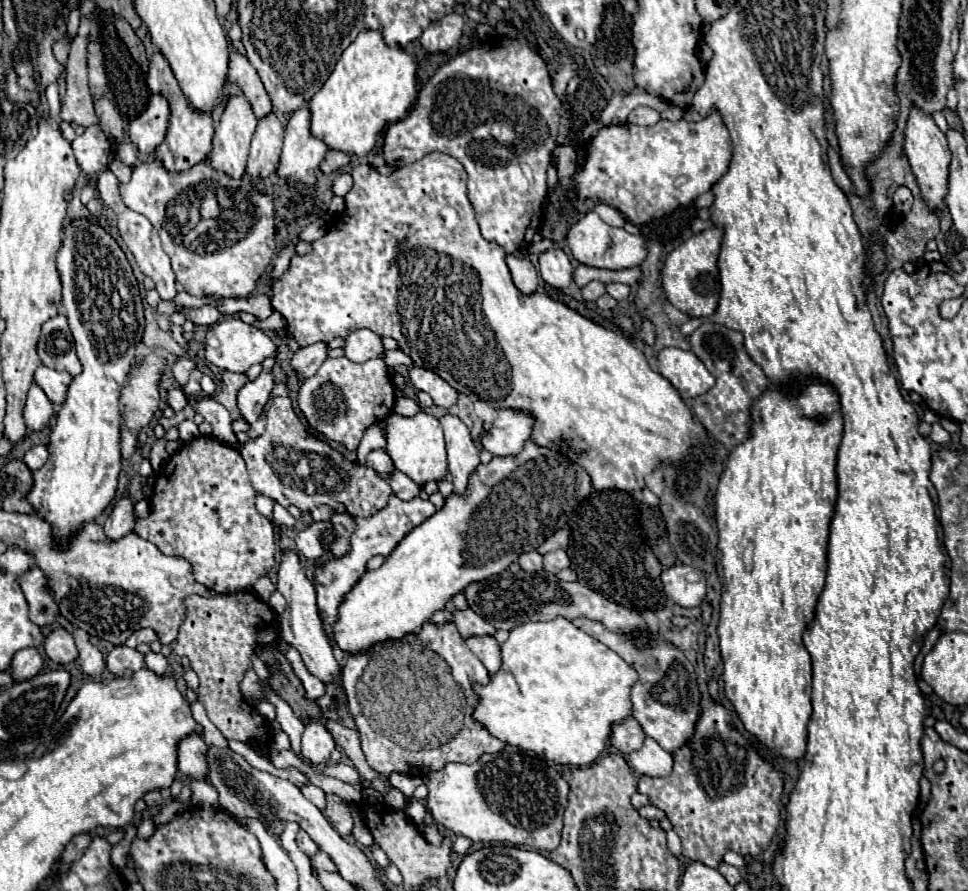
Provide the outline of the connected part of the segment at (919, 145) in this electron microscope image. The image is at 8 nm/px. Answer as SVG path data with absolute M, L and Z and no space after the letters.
M920 108L910 110L910 118L906 122L906 146L904 146L904 150L906 150L908 162L912 166L912 174L918 182L920 194L938 212L938 208L944 206L944 192L948 192L948 164L952 160L952 152L948 152L946 136L938 130L934 120L930 116L926 116Z

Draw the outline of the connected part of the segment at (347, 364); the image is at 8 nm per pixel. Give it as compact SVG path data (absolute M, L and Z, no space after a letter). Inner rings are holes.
M326 358L312 378L306 378L298 392L298 408L302 410L308 426L330 442L340 444L354 452L364 432L374 424L386 420L394 412L396 388L392 384L384 360L368 360L364 364L350 362L348 358Z

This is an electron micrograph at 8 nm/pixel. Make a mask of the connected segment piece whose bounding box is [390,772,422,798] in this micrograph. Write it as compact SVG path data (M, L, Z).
M396 772L396 774L390 776L390 784L410 798L410 794L414 792L414 788L422 784L422 778L420 776L408 776L408 774L398 774Z

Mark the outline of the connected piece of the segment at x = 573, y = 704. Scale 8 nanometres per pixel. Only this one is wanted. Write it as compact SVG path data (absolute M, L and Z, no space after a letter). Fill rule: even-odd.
M558 616L554 620L548 620L548 622L526 622L526 624L520 624L516 628L510 630L510 636L508 640L502 644L502 666L496 674L490 676L488 684L472 684L472 690L476 692L478 696L478 704L474 708L474 714L472 718L482 724L494 738L502 740L504 744L508 746L514 746L514 748L520 748L520 750L530 750L538 756L544 756L556 764L576 764L576 766L584 766L584 764L590 764L594 762L600 752L606 748L608 744L608 736L610 736L610 726L614 722L620 722L622 718L628 718L632 714L632 704L630 704L630 688L632 684L638 680L636 672L614 652L610 650L608 646L604 646L602 642L598 642L596 638L588 636L586 632L582 632L580 628L576 628L570 620Z

